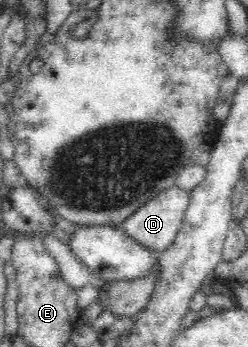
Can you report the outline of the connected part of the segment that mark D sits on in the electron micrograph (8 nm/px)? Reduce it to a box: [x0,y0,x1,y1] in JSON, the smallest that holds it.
[121,186,190,251]

